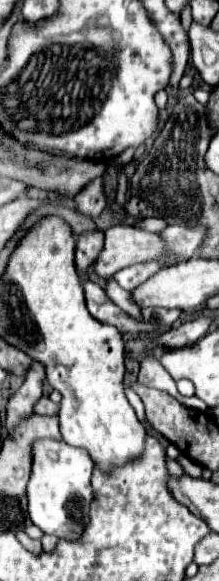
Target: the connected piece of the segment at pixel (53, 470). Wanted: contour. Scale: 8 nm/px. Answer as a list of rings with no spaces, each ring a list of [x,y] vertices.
[[[36,441],[34,463],[28,481],[28,515],[42,533],[56,535],[60,539],[78,539],[88,521],[90,505],[94,501],[94,489],[90,483],[94,461],[86,449],[70,447],[64,441]]]

